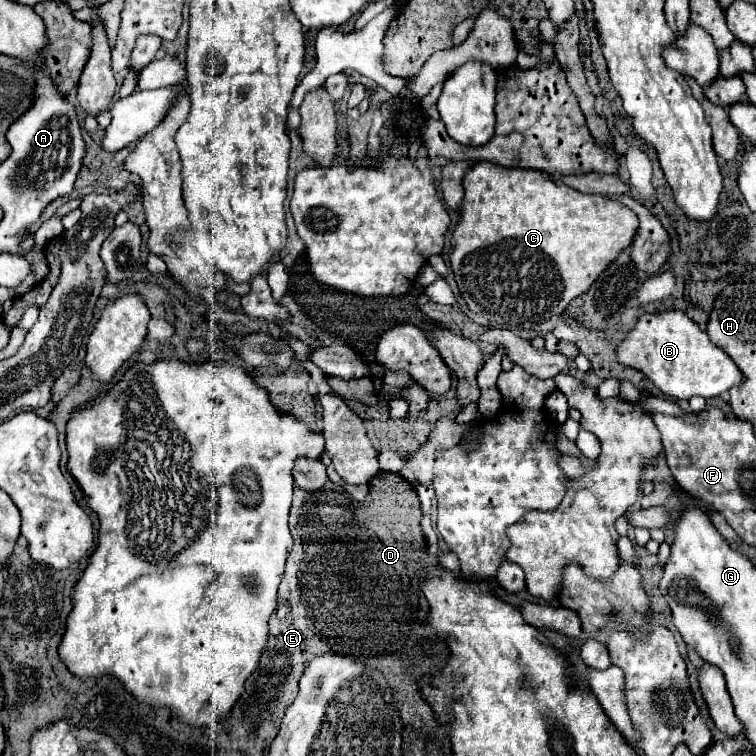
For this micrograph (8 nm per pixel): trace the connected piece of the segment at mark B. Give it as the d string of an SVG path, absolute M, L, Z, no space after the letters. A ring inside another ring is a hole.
M683 311L641 315L635 327L617 345L617 361L625 367L641 371L661 393L675 399L689 399L693 395L705 399L717 397L743 379L731 357L715 347L707 333L701 331Z

